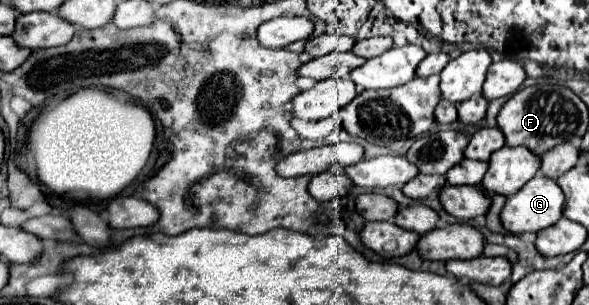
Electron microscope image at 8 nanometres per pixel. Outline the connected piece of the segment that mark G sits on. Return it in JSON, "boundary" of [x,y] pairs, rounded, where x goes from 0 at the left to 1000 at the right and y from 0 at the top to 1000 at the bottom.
{"boundary":[[[908,577],[878,636],[861,649],[861,669],[851,689],[851,728],[871,767],[915,761],[915,754],[942,734],[956,708],[956,669],[959,669],[959,643],[949,616],[946,590],[935,590],[929,577]]]}

